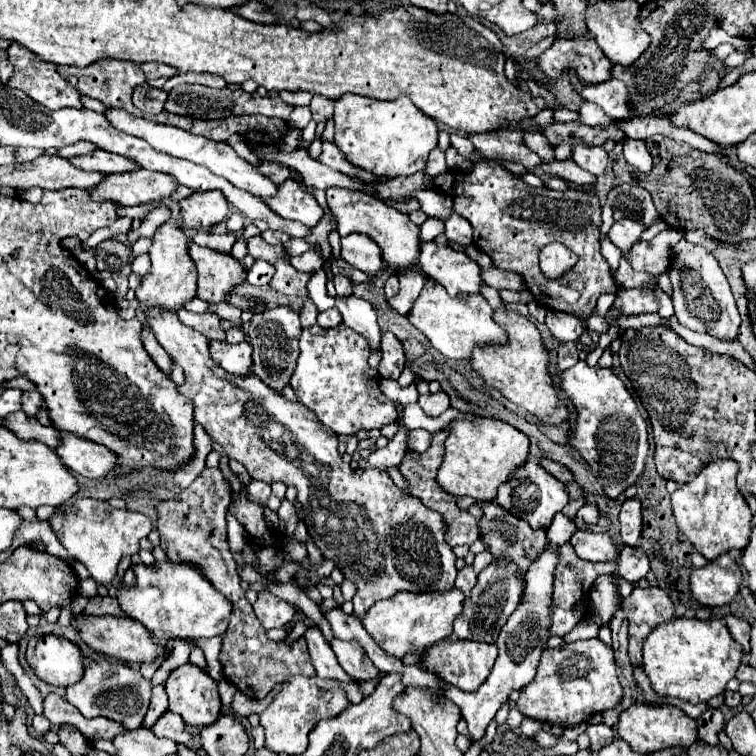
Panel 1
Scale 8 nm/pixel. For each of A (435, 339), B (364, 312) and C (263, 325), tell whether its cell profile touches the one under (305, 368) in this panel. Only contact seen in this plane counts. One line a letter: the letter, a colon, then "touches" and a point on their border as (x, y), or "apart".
A: apart
B: touches (359, 335)
C: touches (297, 356)

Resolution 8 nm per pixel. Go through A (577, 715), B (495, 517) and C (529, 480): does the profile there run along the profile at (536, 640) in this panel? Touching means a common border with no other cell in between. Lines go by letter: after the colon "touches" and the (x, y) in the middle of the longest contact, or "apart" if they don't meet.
A: touches (534, 671)
B: touches (537, 558)
C: touches (552, 519)

